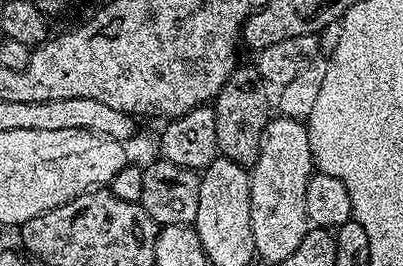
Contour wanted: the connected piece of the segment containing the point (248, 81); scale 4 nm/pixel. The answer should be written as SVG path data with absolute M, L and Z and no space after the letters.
M239 66L214 97L212 107L216 114L216 142L219 153L225 159L243 166L252 166L260 158L262 136L272 119L272 100L266 97L265 90L257 67Z

